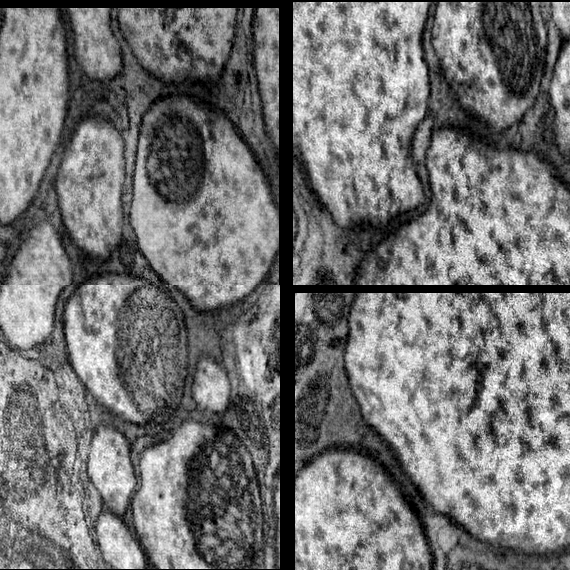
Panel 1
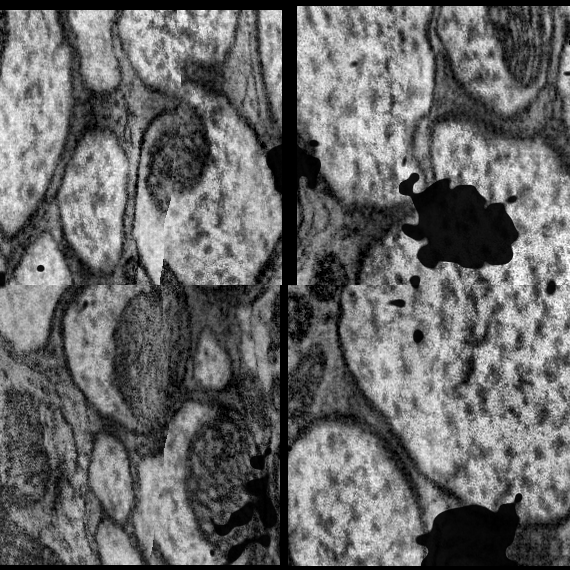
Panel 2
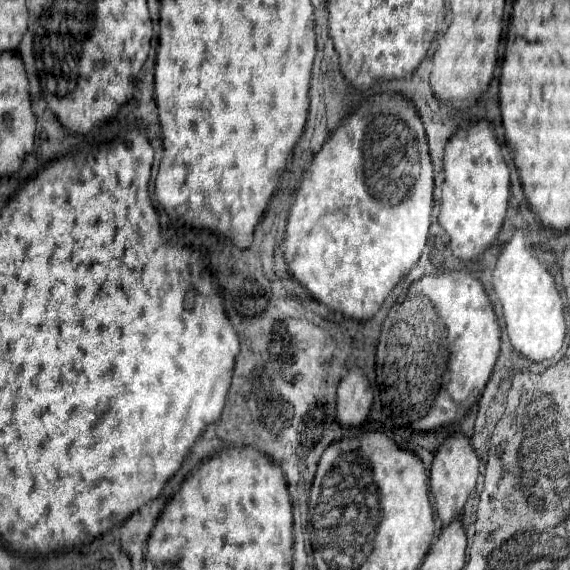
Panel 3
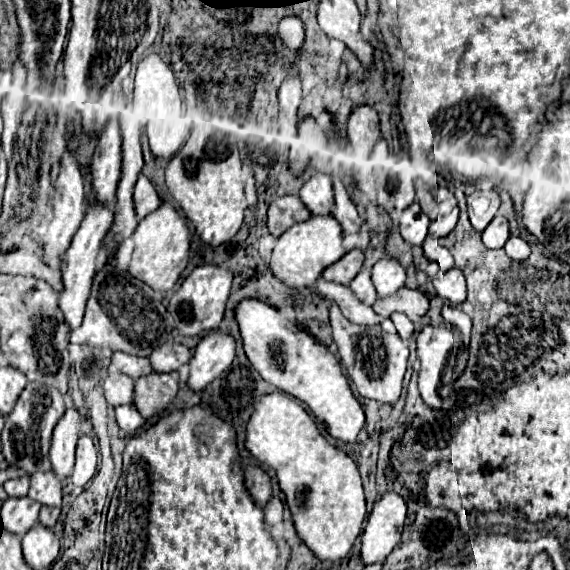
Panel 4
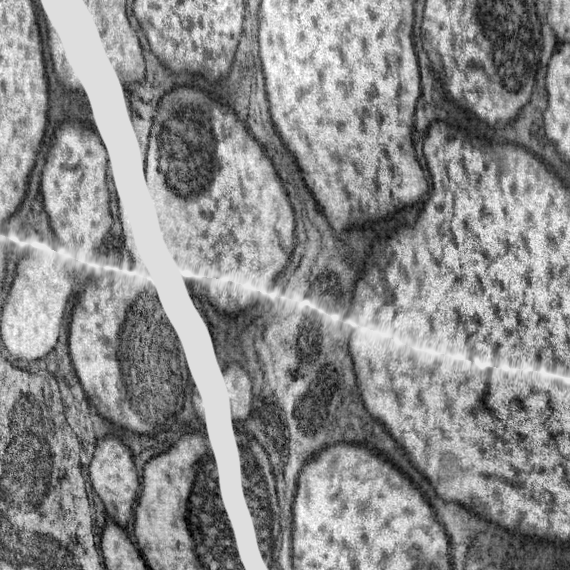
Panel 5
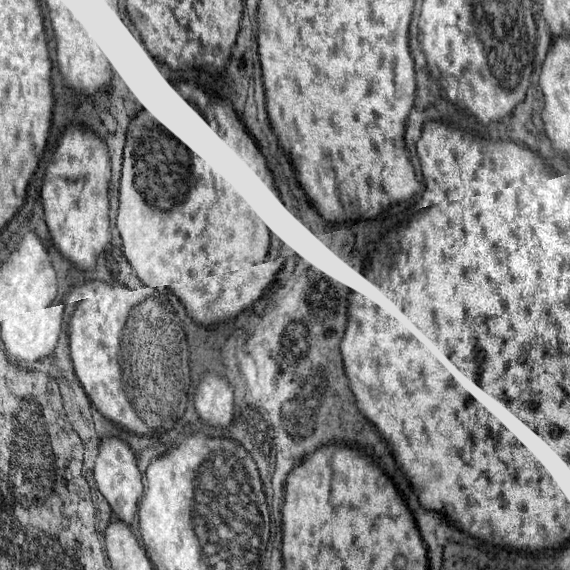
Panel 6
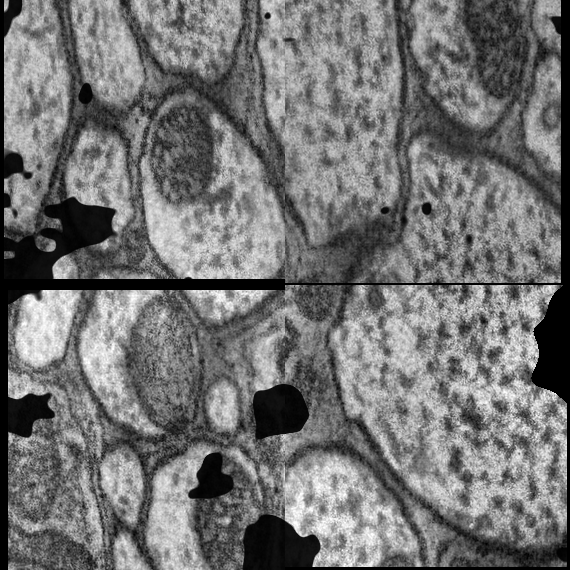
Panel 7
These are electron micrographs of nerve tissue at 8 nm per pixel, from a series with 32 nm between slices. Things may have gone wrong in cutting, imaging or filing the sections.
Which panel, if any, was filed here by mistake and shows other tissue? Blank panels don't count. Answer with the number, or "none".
4

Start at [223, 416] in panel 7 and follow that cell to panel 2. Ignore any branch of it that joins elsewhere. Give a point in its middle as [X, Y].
[214, 366]

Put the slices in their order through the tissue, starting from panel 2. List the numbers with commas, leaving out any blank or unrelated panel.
2, 1, 6, 5, 3, 7

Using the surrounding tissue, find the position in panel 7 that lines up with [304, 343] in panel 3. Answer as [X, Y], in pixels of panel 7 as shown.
[273, 347]

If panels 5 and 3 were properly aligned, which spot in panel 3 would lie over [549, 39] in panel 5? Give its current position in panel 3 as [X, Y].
[24, 44]

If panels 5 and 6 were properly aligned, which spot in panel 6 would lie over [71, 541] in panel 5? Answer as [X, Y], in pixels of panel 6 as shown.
[76, 541]

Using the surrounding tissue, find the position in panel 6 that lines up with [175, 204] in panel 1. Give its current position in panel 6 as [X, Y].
[163, 208]

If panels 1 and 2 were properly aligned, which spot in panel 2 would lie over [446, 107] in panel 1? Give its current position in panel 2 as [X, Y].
[451, 97]

